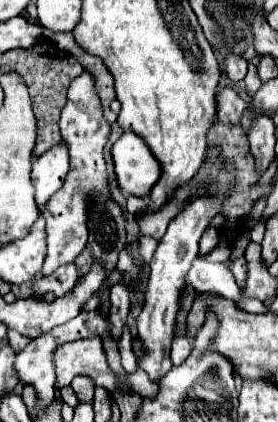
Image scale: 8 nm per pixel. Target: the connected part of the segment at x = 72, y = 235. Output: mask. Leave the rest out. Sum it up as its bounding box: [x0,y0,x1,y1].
[42,71,112,275]

